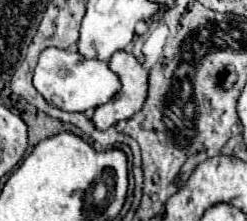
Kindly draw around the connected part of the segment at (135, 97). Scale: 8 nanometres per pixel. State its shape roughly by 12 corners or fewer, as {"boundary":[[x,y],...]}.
{"boundary":[[117,51],[109,65],[121,89],[95,109],[107,129],[145,105],[149,71],[133,53]]}

